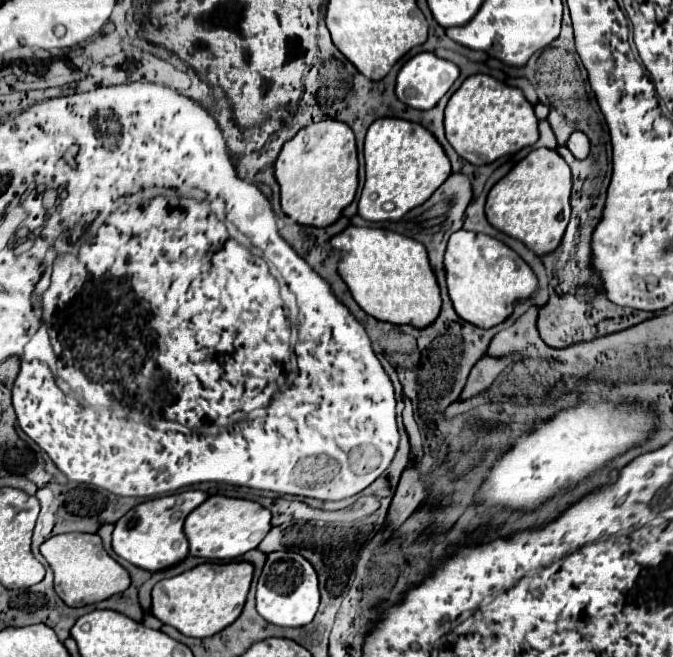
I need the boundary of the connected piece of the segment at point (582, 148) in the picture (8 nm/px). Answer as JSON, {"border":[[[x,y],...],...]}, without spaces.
{"border":[[[572,132],[566,146],[576,158],[586,158],[590,152],[590,142],[588,142],[588,136],[584,132]]]}

